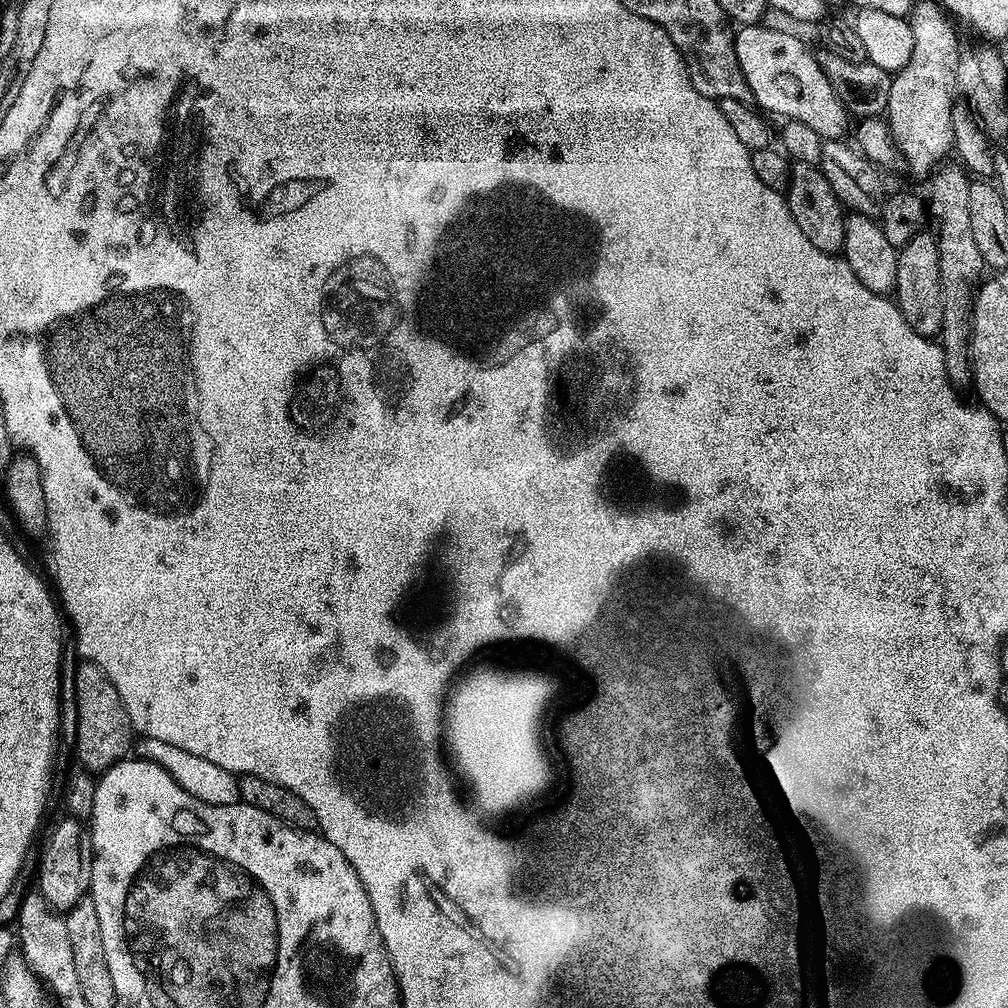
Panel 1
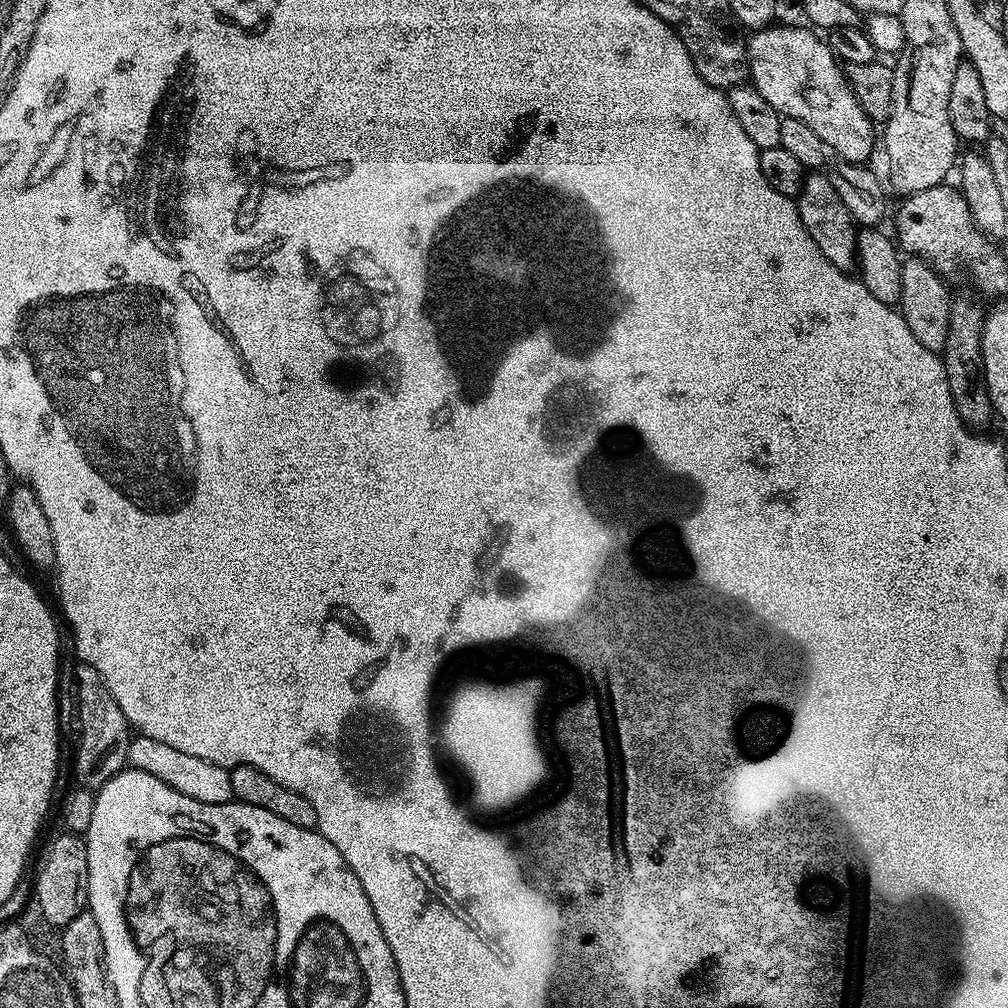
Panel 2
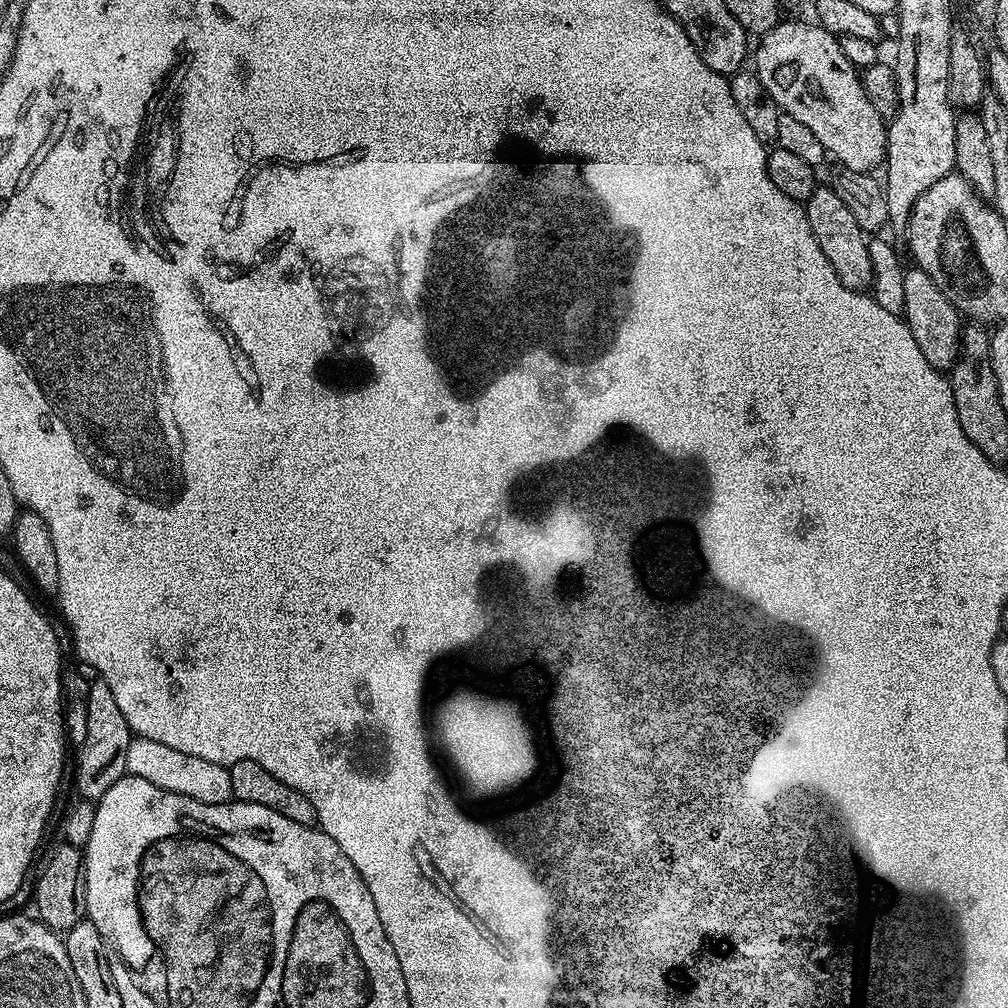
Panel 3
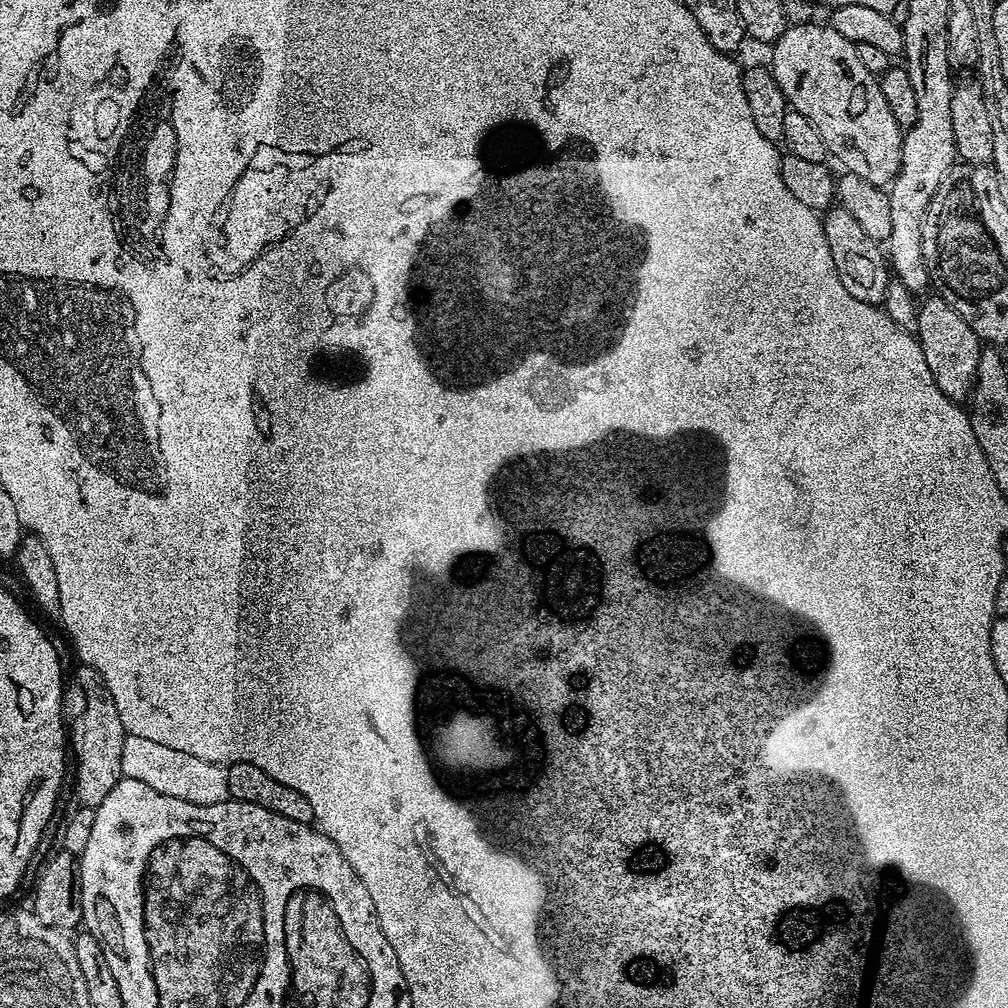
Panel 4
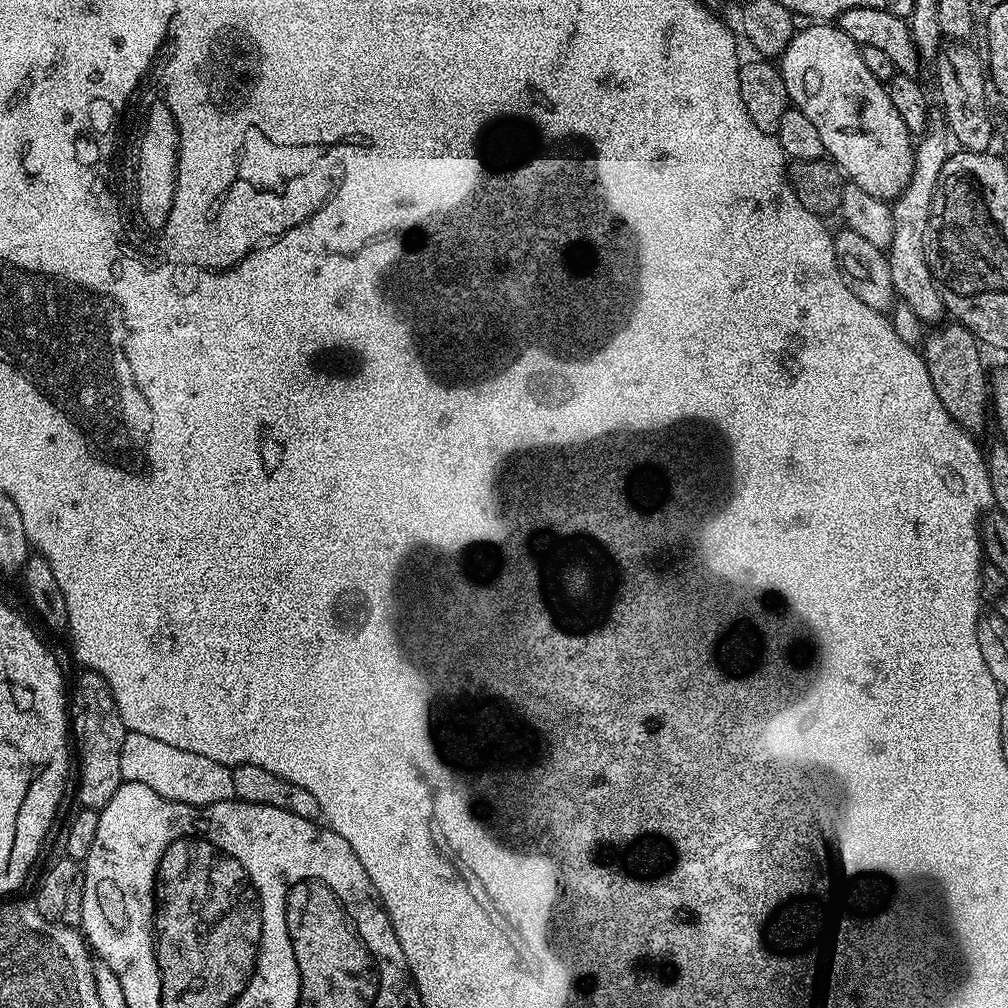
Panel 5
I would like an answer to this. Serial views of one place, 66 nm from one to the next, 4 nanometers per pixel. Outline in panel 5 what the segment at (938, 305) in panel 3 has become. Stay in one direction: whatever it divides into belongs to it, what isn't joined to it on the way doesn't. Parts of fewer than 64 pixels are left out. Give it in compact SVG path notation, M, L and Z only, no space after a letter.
M944 322L935 330L925 335L922 345L922 355L926 362L926 370L930 374L930 382L934 382L934 390L938 398L942 398L942 406L946 406L946 414L954 418L969 434L977 434L984 428L984 423L990 420L990 380L984 376L984 360L980 357L981 345L969 328L955 322Z

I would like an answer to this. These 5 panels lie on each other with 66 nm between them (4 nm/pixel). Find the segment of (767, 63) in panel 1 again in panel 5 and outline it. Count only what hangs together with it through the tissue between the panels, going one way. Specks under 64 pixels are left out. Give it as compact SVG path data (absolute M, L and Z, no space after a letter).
M813 22L810 30L802 30L793 35L792 41L778 58L778 67L782 74L782 82L786 82L786 94L791 107L802 110L822 138L822 146L830 157L831 163L851 183L862 186L862 190L874 194L874 198L893 201L902 194L902 190L910 182L912 171L916 165L914 137L906 130L906 122L902 122L902 114L894 110L894 102L890 102L887 87L862 62L861 45L855 44L835 23Z

